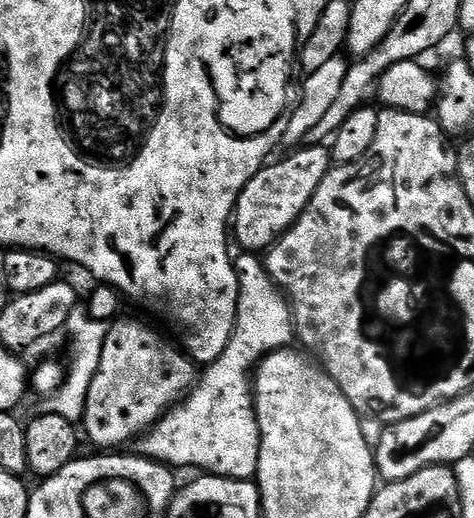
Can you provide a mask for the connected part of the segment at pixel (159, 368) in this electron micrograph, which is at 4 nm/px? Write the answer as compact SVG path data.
M119 319L108 328L107 338L101 352L100 366L89 386L88 401L85 403L82 432L96 445L99 451L115 451L118 445L127 445L152 429L167 412L178 405L197 380L197 366L178 344L170 345L161 334L139 321Z

